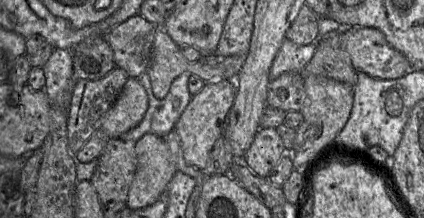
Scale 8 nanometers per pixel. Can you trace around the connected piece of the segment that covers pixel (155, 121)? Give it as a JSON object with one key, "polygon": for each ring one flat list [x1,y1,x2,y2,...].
{"polygon":[[145,72,137,77,136,79,147,92,148,109,143,120,136,127,121,135,120,139,137,142,148,133,165,138,175,128,192,99,188,89,190,76,189,72,184,72,174,79,168,94,163,99,154,96,148,73]]}

